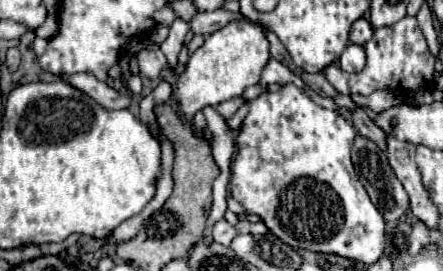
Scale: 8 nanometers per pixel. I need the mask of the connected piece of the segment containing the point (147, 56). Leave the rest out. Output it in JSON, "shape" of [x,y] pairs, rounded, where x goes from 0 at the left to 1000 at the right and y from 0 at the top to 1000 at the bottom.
{"shape":[[[318,181],[309,196],[309,225],[314,225],[314,255],[323,284],[350,292],[359,277],[359,262],[368,247],[377,247],[377,218],[359,181]]]}

